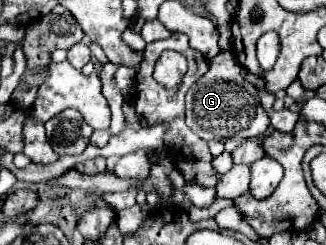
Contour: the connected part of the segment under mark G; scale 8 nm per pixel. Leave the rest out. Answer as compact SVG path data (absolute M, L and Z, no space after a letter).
M220 52L208 72L186 92L186 124L202 140L218 142L244 142L258 140L270 128L270 118L260 104L256 86L244 80L244 68L232 52Z

